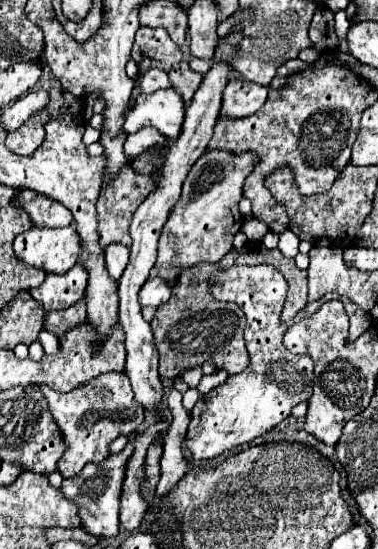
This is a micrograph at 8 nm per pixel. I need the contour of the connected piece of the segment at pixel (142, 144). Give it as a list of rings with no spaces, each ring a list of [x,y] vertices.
[[[147,126],[147,128],[141,128],[139,132],[135,134],[129,134],[127,136],[127,142],[125,142],[125,156],[129,160],[137,158],[143,150],[147,150],[149,146],[169,146],[169,138],[165,138],[157,128],[153,126]]]

